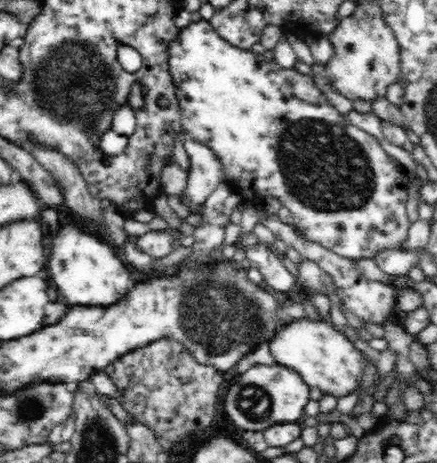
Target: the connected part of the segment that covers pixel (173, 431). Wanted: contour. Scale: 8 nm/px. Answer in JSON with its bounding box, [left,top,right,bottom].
[103,336,222,443]

